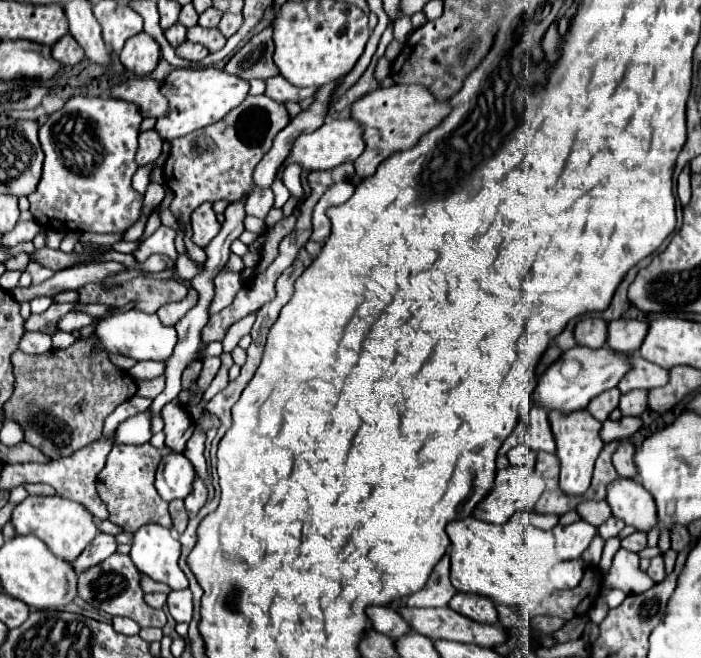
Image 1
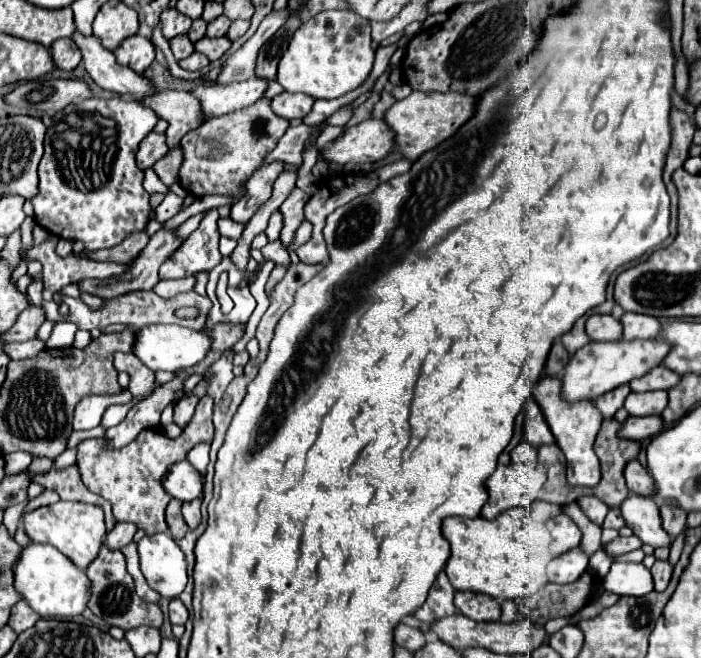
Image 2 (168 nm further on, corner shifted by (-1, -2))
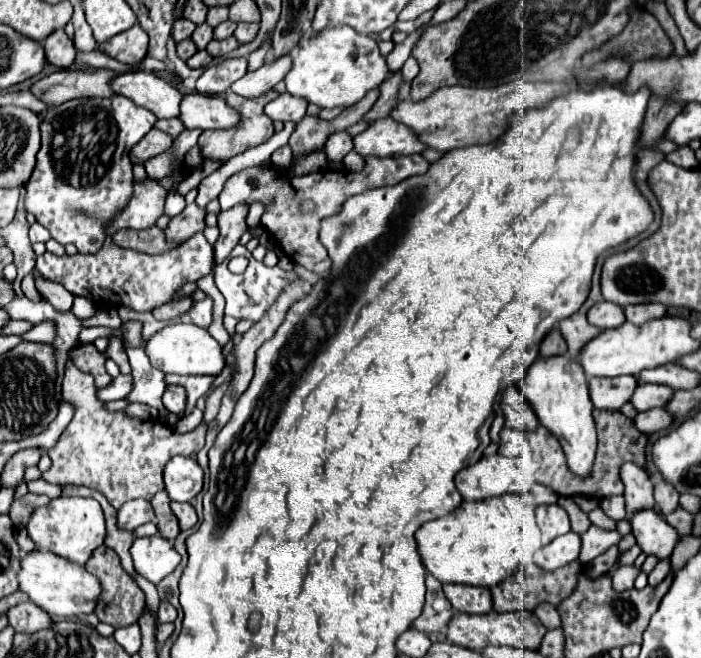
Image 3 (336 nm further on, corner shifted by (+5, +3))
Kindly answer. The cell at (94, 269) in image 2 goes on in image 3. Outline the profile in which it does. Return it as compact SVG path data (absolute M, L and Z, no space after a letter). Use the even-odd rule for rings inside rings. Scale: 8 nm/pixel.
M202 232L182 242L176 250L156 256L146 256L136 250L118 248L108 238L106 244L96 254L78 252L72 256L70 254L56 256L52 252L44 252L36 262L36 268L44 274L44 278L60 282L72 294L92 298L98 308L126 304L134 310L154 310L166 304L184 282L196 282L198 278L212 272L214 248L210 246Z

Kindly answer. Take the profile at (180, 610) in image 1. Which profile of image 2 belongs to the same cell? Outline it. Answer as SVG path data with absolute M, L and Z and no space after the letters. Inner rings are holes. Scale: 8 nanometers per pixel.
M172 599L170 601L170 623L172 625L184 625L186 619L188 619L188 611L182 605L182 601L180 599Z

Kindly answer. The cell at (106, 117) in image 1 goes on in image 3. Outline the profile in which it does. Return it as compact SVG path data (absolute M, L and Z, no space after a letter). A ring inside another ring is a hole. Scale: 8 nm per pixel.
M124 96L110 98L80 98L72 102L64 102L60 106L48 108L46 118L40 124L42 132L42 148L36 156L36 166L32 178L26 184L26 210L36 216L36 220L52 234L60 244L76 244L78 252L94 254L98 252L108 238L108 224L128 206L134 192L134 176L130 162L130 148L154 128L158 118L130 102Z

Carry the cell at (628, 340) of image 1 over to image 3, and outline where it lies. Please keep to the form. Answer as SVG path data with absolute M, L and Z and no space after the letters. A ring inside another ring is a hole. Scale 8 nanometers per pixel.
M646 304L646 306L626 306L624 308L624 316L628 322L640 326L646 324L650 320L662 318L666 314L666 306L654 306L654 304Z

